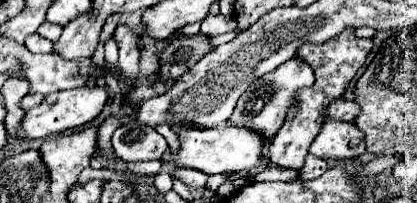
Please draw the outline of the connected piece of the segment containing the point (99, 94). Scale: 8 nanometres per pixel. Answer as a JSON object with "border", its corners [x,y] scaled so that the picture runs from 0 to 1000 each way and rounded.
{"border":[[[199,424],[199,433],[180,433],[180,443],[156,443],[156,453],[127,453],[118,473],[108,473],[103,512],[84,522],[79,542],[70,542],[60,562],[50,640],[65,680],[118,680],[127,660],[189,631],[247,552],[257,483],[261,483],[257,443],[237,433],[237,424],[223,424],[223,433]]]}

